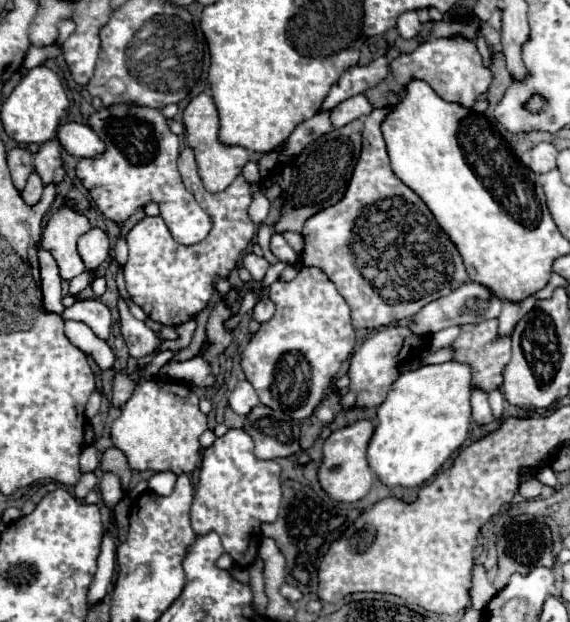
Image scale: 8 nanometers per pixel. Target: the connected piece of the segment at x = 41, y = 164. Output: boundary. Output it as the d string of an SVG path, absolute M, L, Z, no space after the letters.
M51 138L49 142L41 144L39 152L35 154L35 170L41 176L43 184L53 182L53 172L57 166L61 166L61 144L57 138Z

